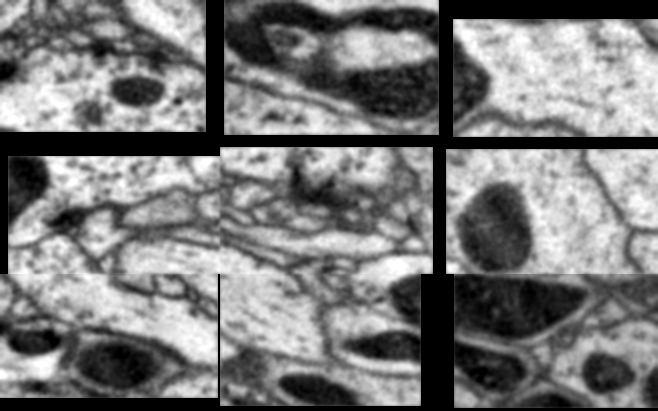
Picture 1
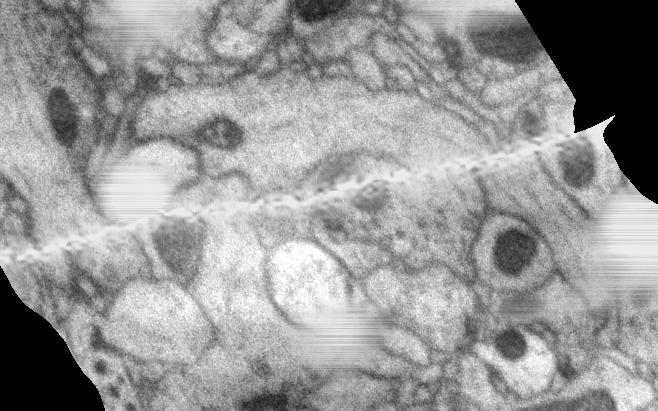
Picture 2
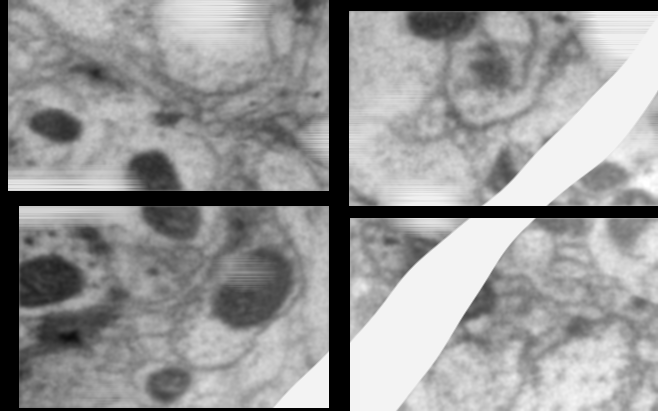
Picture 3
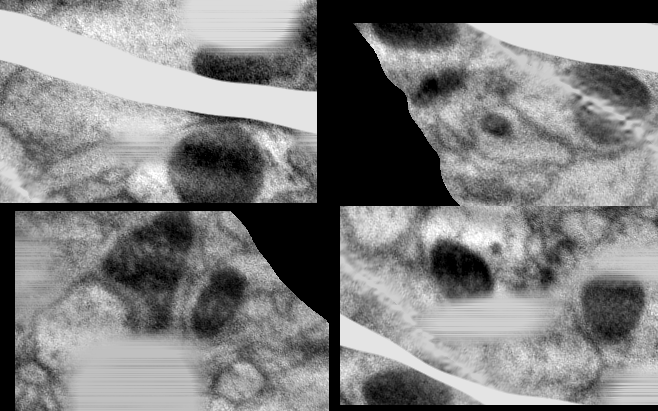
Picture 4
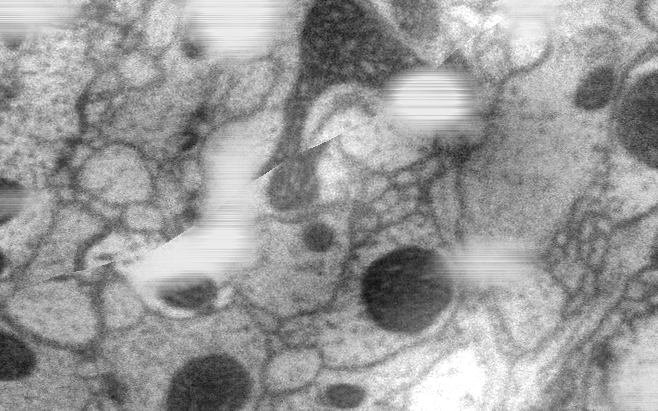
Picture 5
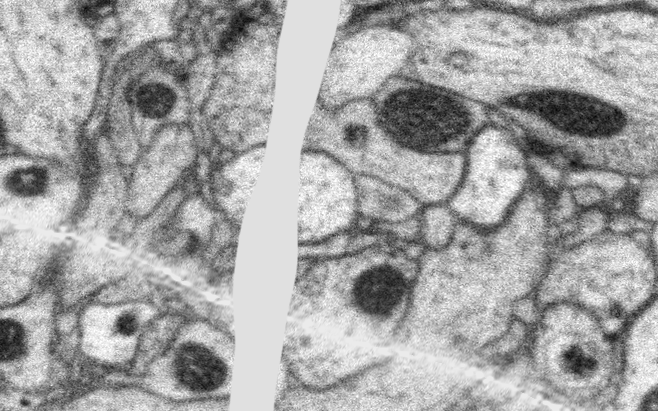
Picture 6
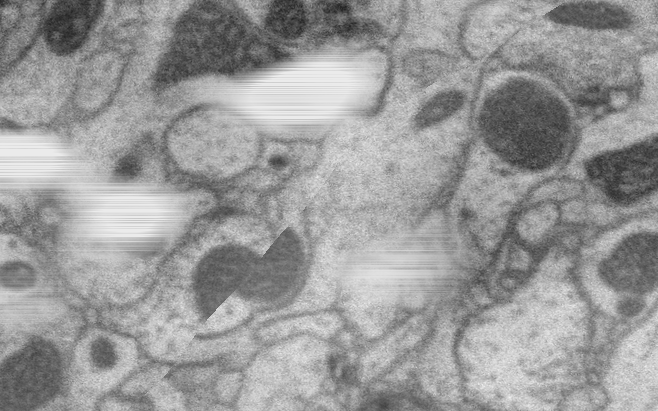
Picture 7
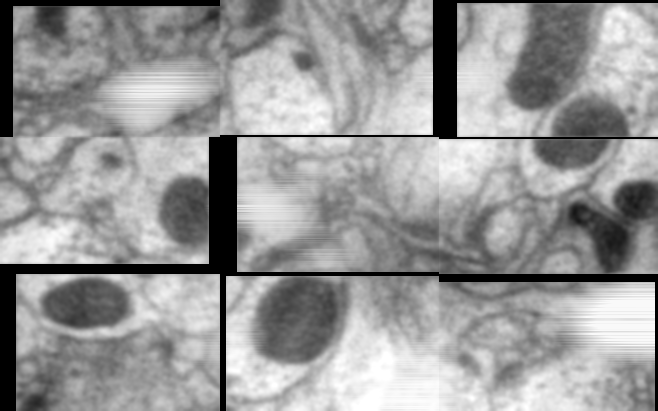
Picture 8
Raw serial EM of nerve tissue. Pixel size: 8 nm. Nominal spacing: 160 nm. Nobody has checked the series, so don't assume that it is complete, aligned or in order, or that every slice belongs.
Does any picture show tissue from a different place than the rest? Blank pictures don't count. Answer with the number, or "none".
1

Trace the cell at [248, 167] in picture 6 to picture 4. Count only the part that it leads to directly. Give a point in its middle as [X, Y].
[84, 338]

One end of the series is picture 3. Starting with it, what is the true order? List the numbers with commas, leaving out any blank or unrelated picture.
3, 8, 4, 5, 7, 2, 6

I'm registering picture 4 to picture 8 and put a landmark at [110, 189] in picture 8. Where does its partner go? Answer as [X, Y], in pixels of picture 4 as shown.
[572, 241]

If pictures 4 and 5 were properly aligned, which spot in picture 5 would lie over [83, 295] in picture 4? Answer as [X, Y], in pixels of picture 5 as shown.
[324, 98]

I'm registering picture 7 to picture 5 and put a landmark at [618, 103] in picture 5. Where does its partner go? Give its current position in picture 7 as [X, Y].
[481, 100]

